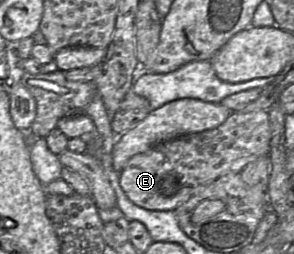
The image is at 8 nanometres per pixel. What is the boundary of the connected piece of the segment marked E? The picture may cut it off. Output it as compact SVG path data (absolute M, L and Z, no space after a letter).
M264 110L232 112L218 127L200 133L160 142L146 152L136 154L120 172L120 186L128 199L147 210L175 210L198 186L206 185L229 173L241 173L251 161L269 154L271 128L269 112Z

